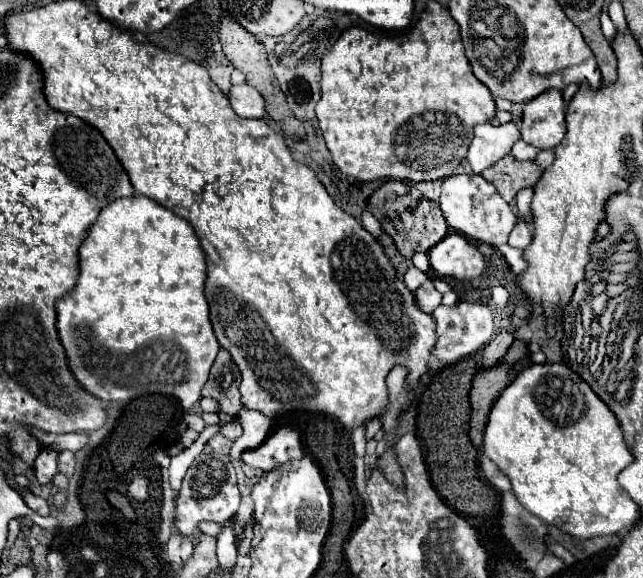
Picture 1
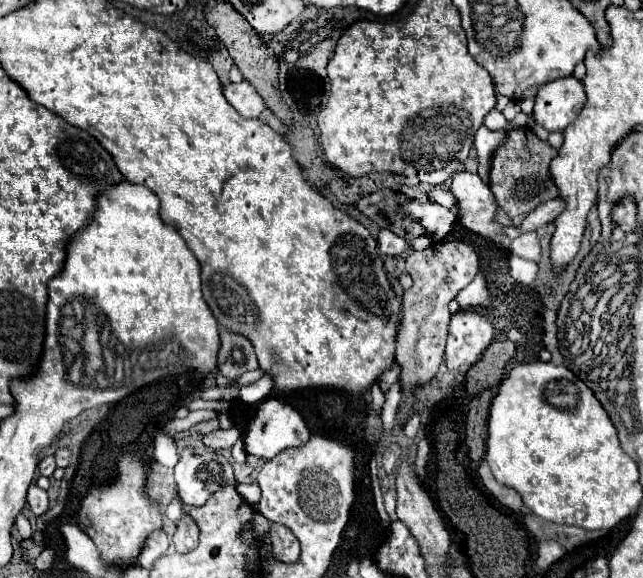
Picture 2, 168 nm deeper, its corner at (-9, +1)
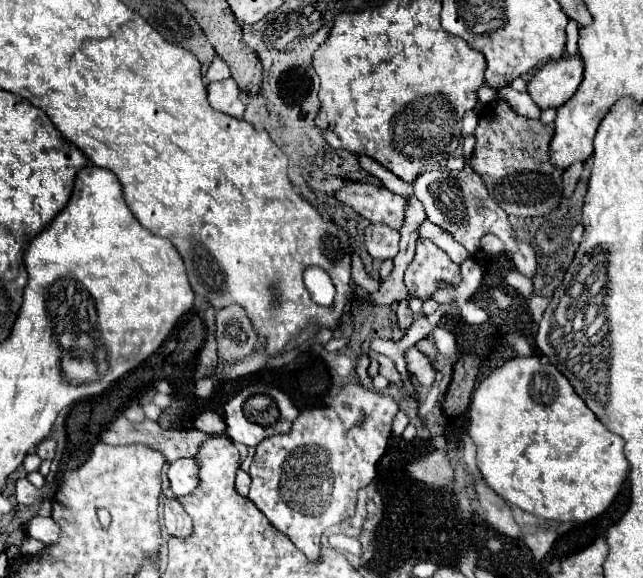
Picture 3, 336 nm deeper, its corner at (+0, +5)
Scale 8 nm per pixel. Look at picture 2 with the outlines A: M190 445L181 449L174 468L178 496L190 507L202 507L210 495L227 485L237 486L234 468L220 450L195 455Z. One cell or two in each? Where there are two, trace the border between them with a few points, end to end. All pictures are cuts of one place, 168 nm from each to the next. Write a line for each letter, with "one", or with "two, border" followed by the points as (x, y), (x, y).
A: one

